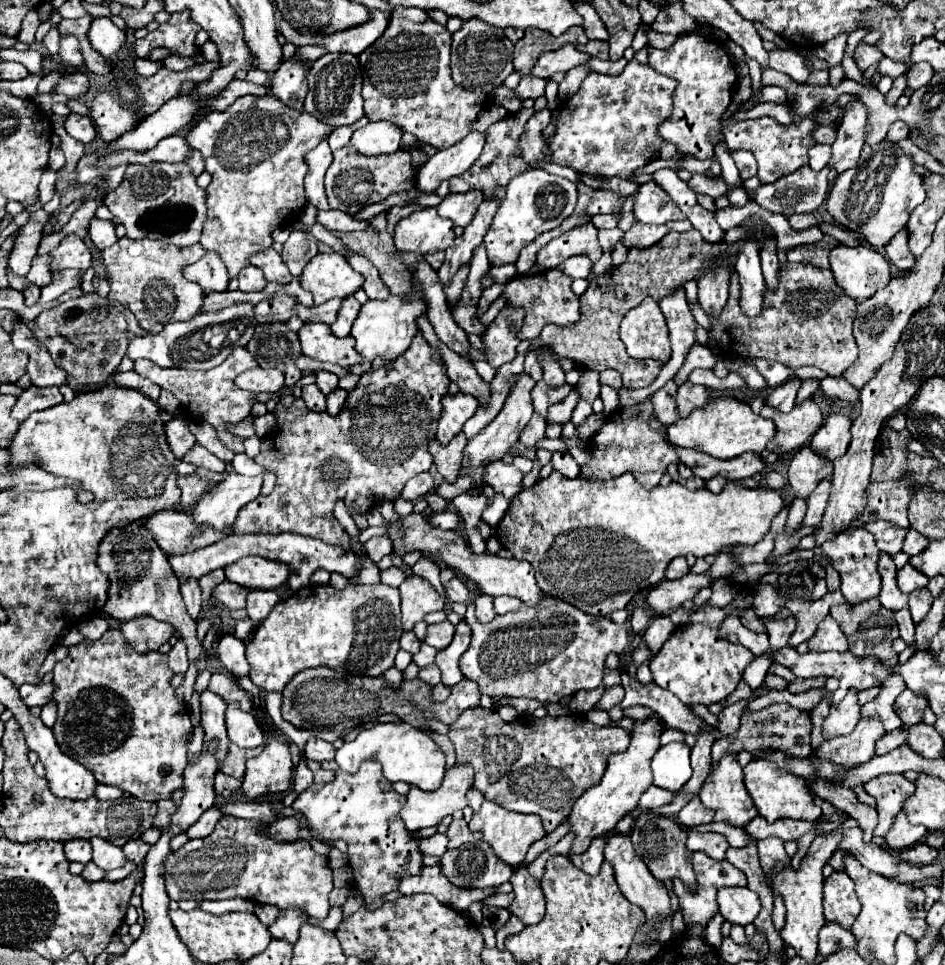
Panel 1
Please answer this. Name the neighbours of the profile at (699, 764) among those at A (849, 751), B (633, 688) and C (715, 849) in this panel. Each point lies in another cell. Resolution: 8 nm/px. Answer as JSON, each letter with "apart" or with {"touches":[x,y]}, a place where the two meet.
{"A":"apart","B":{"touches":[705,733]},"C":"apart"}

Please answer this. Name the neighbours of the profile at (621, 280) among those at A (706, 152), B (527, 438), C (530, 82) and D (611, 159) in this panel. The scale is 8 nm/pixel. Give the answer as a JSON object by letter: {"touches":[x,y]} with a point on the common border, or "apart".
{"A":"apart","B":"apart","C":"apart","D":"apart"}

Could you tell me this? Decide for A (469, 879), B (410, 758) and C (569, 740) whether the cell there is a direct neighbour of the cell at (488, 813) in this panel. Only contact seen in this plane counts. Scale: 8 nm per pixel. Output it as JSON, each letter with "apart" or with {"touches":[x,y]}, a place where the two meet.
{"A":{"touches":[494,853]},"B":"apart","C":{"touches":[519,812]}}

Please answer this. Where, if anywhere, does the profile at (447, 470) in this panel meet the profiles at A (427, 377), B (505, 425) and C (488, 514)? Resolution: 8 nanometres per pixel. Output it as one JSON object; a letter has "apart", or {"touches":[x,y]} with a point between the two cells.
{"A":{"touches":[429,451]},"B":{"touches":[463,449]},"C":"apart"}

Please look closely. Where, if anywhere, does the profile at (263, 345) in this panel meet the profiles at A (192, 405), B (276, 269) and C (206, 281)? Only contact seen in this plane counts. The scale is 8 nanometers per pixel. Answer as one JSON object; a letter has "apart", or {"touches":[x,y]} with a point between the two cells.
{"A":{"touches":[252,355]},"B":"apart","C":"apart"}

